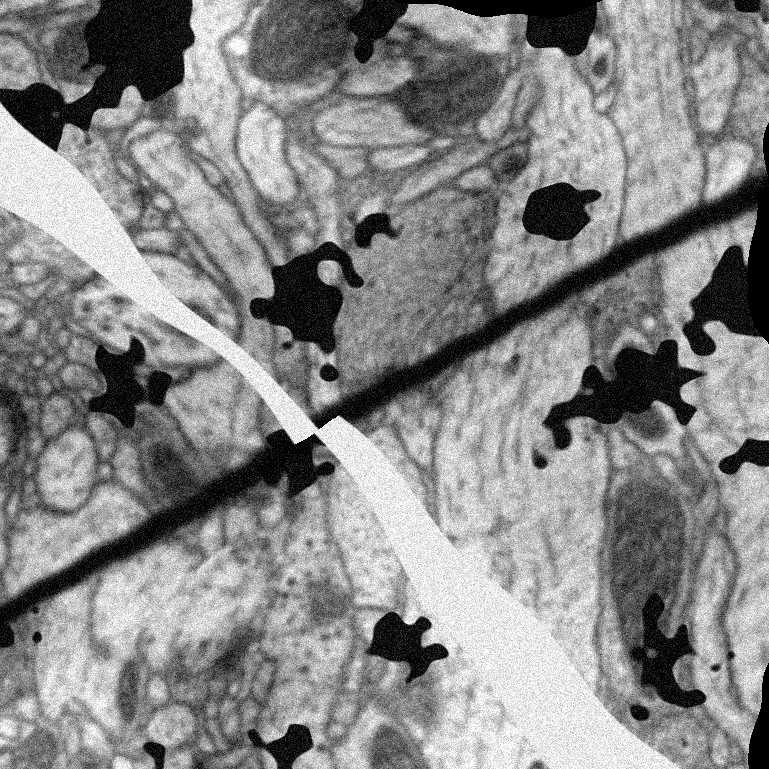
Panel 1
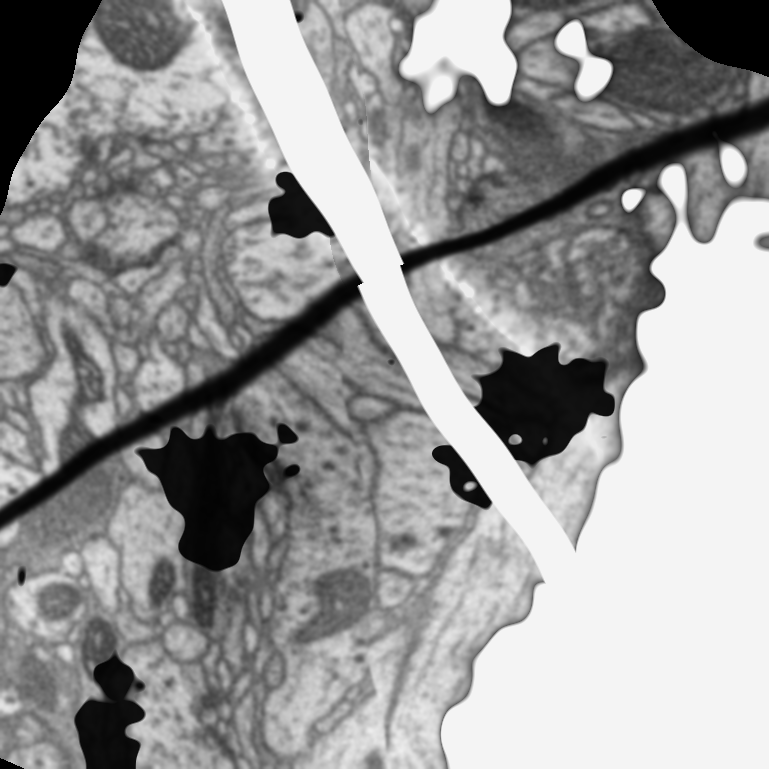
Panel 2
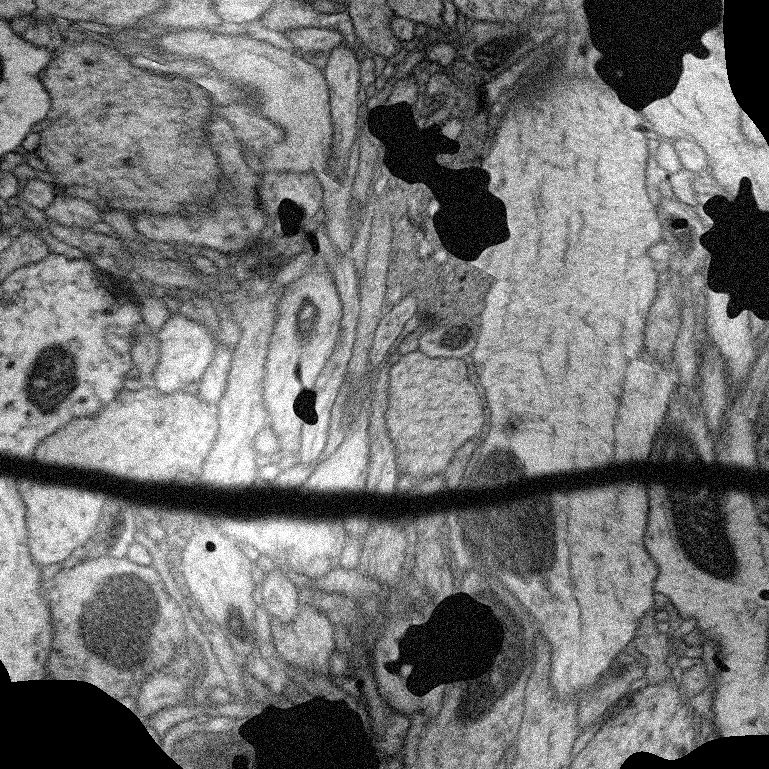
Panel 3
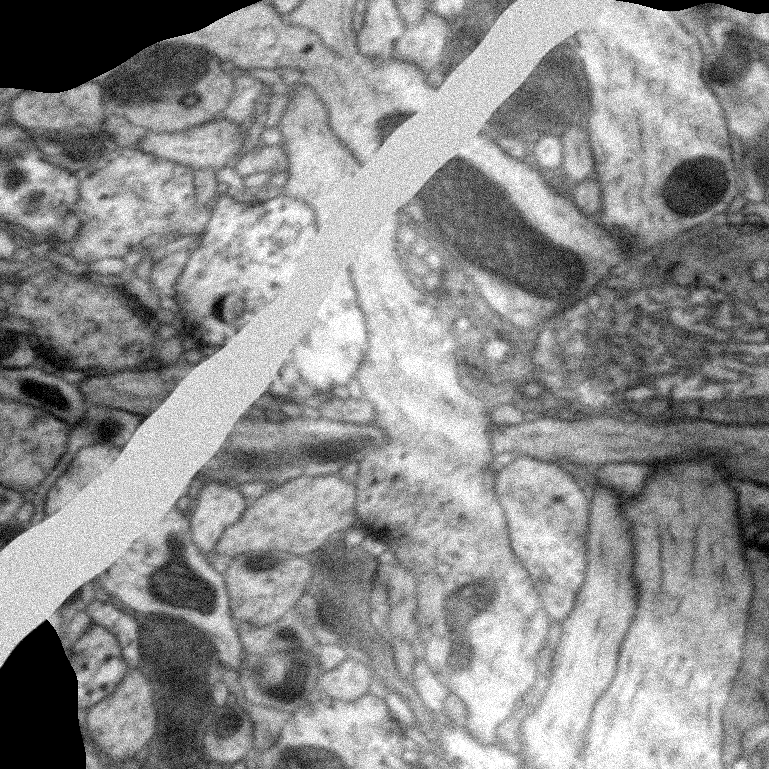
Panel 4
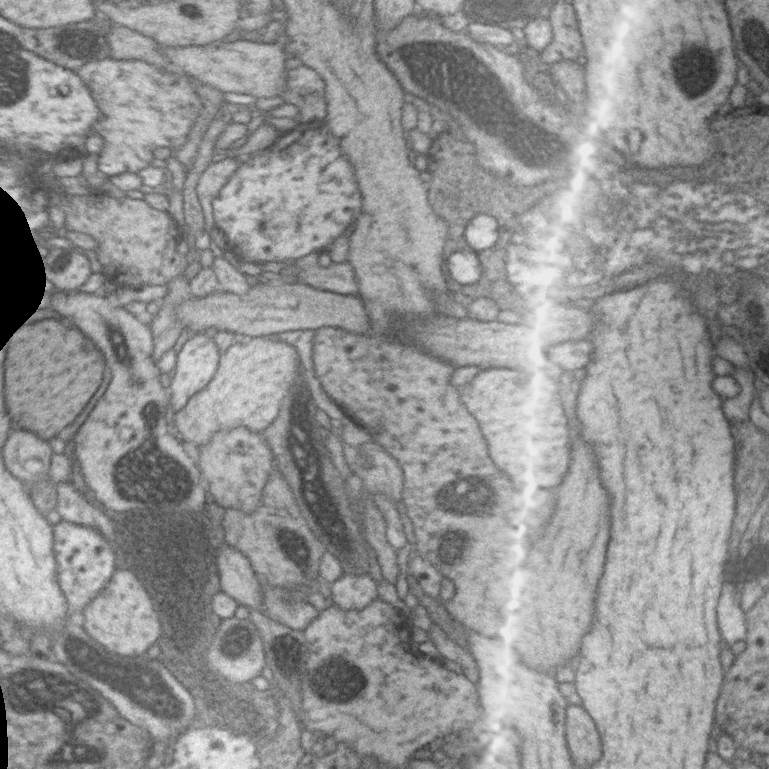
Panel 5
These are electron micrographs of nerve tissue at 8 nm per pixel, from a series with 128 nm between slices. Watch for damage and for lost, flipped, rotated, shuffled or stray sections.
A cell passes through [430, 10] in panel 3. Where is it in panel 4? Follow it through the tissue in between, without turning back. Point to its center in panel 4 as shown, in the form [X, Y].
[426, 43]

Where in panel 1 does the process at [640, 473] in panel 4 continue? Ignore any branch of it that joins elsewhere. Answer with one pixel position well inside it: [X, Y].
[416, 423]

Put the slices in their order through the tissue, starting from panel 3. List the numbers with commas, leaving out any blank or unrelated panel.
3, 1, 2, 5, 4

